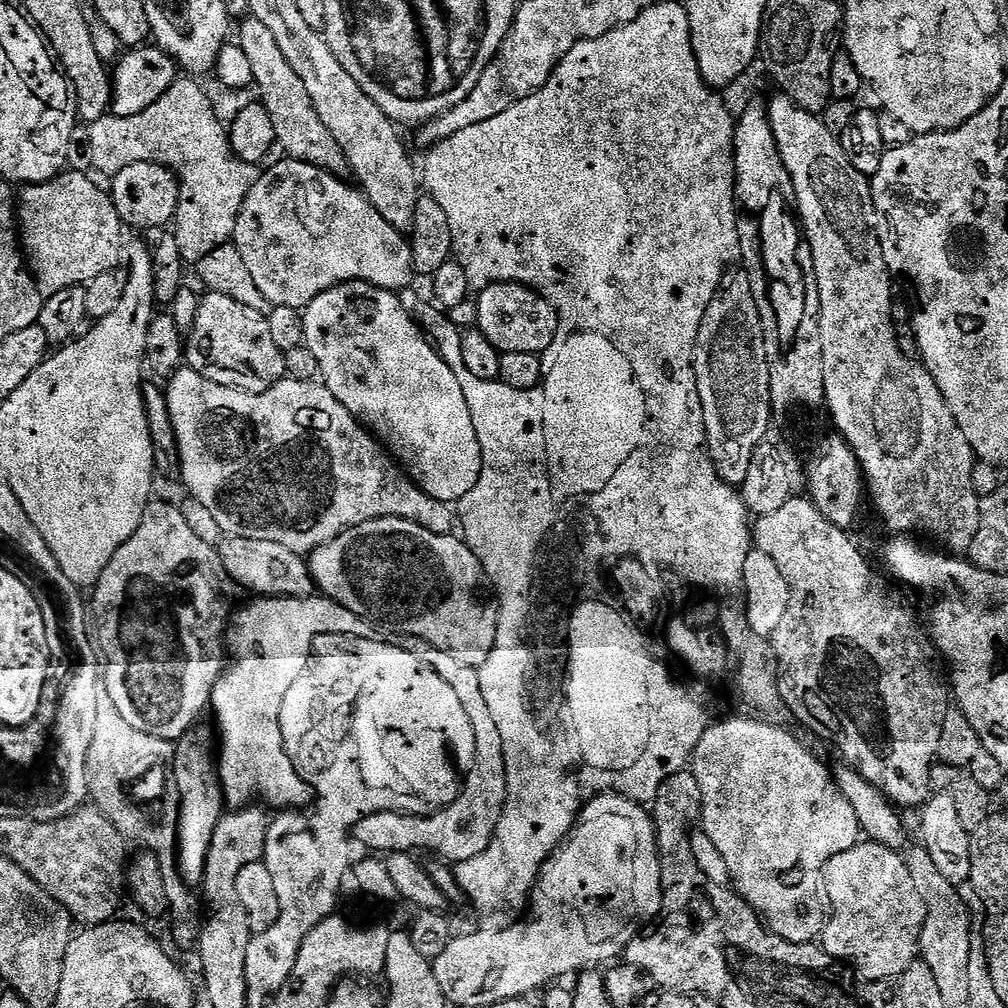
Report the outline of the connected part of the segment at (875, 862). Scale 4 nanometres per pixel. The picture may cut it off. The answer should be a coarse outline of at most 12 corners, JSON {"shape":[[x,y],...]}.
{"shape":[[899,851],[834,854],[822,947],[865,981],[918,959],[926,906]]}

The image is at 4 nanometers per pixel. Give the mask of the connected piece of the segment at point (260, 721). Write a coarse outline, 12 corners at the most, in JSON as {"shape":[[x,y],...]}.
{"shape":[[323,594],[231,617],[216,683],[229,809],[307,809],[282,698],[317,636],[378,629]]}

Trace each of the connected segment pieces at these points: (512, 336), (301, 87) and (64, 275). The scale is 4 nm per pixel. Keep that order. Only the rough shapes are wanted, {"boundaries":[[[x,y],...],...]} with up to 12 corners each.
{"boundaries":[[[520,284],[478,292],[476,328],[500,353],[543,354],[556,309]],[[243,19],[259,103],[283,155],[332,176],[349,166],[274,34]],[[91,175],[18,192],[47,298],[121,267],[120,215]]]}

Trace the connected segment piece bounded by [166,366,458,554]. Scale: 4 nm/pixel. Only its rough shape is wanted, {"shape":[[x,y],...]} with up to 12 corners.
{"shape":[[166,382],[187,495],[311,554],[378,518],[443,536],[323,382]]}

